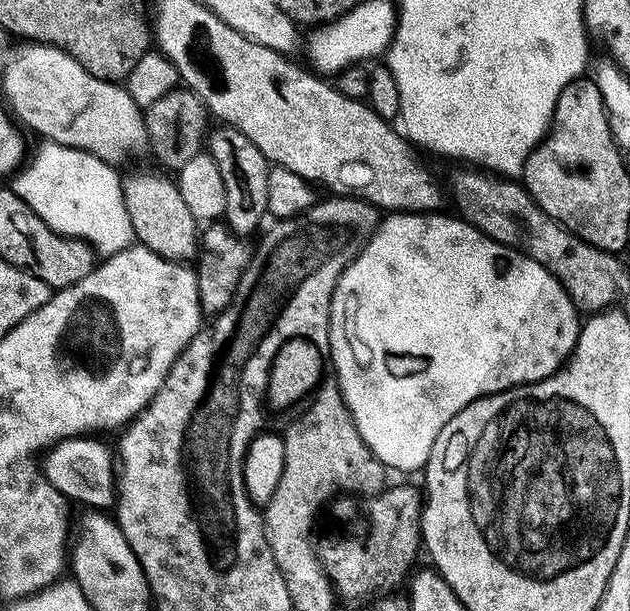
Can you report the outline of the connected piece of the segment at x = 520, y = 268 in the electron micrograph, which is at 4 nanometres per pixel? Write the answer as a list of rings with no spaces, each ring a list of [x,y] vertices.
[[[388,214],[372,233],[371,240],[359,251],[358,257],[341,273],[331,302],[329,363],[333,371],[335,367],[334,378],[365,445],[369,445],[371,452],[392,472],[422,472],[427,466],[427,458],[441,429],[445,429],[445,425],[449,425],[449,421],[453,421],[453,417],[457,417],[461,409],[465,409],[484,395],[495,395],[499,391],[508,391],[510,387],[519,387],[522,383],[533,383],[537,379],[549,377],[571,358],[575,342],[579,340],[580,312],[546,267],[542,267],[514,246],[490,239],[484,231],[480,231],[466,219],[454,214],[443,214]]]

